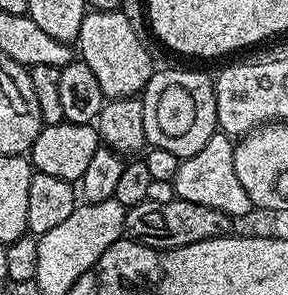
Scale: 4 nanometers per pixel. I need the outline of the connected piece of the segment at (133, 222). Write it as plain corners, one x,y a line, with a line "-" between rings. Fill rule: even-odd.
147,199
139,205
132,205
126,211
125,236
132,241
139,241
153,249
175,249
188,247
188,243
200,243
204,239
227,236
231,218
220,211
212,211
212,207
200,207
200,203
188,203
177,199
170,201
154,201

